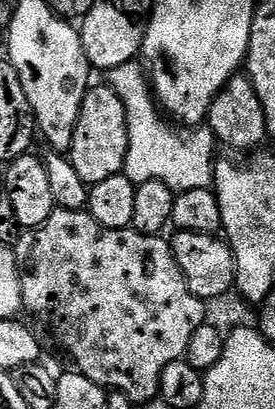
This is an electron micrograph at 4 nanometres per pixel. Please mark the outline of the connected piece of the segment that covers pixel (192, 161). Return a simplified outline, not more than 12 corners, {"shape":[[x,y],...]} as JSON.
{"shape":[[136,62],[108,72],[127,113],[123,174],[214,186],[208,126],[168,127]]}

